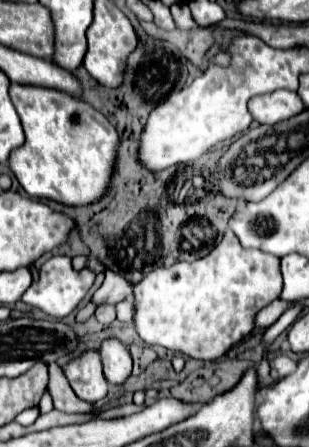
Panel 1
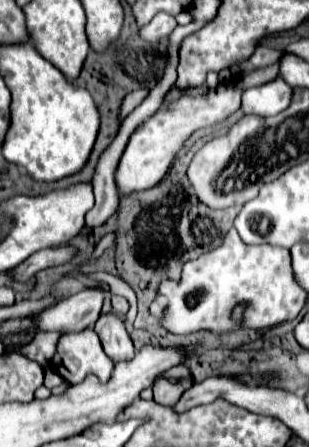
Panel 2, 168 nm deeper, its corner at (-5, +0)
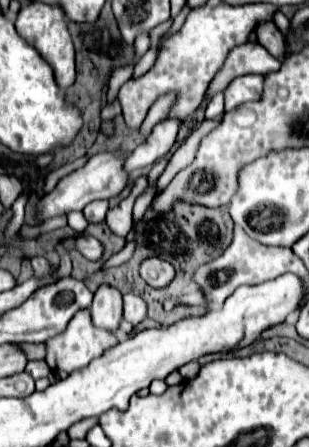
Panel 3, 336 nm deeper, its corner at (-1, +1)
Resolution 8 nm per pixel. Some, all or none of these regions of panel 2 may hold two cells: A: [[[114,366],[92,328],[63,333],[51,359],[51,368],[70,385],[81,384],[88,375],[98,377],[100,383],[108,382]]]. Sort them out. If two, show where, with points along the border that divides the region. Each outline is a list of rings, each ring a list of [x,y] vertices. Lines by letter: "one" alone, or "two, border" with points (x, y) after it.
A: one

